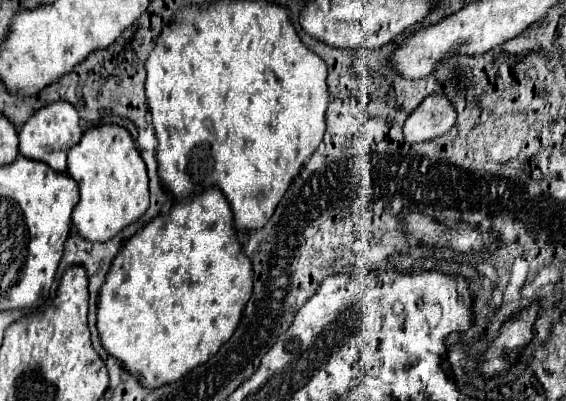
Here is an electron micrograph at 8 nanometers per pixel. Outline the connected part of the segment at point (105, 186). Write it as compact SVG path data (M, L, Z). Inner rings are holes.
M106 124L84 132L82 140L68 152L68 174L80 188L72 224L86 240L110 240L122 228L136 222L148 208L146 164L130 132L122 126Z

